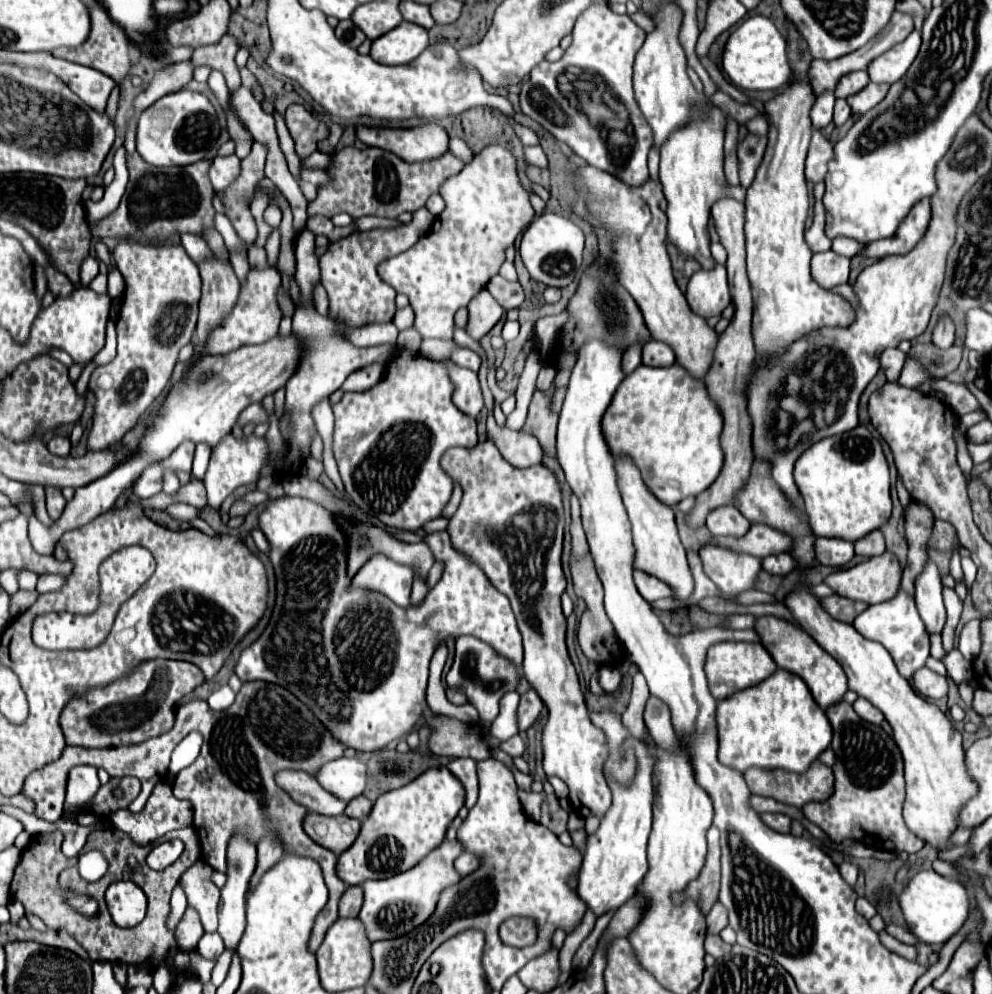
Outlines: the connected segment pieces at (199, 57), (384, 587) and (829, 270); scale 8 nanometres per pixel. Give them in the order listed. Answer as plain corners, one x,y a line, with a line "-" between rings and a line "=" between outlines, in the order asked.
227,33
217,43
201,45
199,49
195,49
191,61
195,65
209,65
209,67
221,71
225,75
229,91
233,91
233,89
237,89
237,85
241,85
239,69
235,65
237,49
239,49
239,41
=
373,555
353,577
353,587
377,589
399,605
399,591
411,591
413,571
409,565
395,563
387,555
=
833,251
815,253
811,257
811,277
823,289
833,289
835,285
847,283
849,277
849,257
841,257

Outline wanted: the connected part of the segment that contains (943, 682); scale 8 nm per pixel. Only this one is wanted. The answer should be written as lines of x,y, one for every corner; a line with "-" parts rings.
921,667
917,669
917,673
913,675
913,687
917,689
919,695
929,697
929,699
939,699
943,695
947,695
949,685
947,685
947,677
937,675
935,671

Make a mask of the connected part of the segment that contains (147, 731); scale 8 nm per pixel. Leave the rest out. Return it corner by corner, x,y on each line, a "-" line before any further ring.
149,659
139,663
133,673
109,685
87,689
83,697
73,697
59,717
67,745
75,747
119,747
137,745
151,737
163,735
173,727
173,705
183,695
205,683
201,669
187,661

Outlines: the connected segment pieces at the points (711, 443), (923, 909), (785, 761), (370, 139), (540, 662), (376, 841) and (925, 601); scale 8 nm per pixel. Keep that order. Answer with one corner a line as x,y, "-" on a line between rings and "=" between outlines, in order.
677,363
671,367
639,365
621,381
605,417
601,419
601,431
613,456
629,455
635,467
641,471
641,479
647,489
667,507
677,505
689,495
699,495
717,479
723,465
723,451
719,445
721,429
721,413
709,399
705,383
689,377
689,373
=
925,869
913,875
909,883
903,887
899,895
899,907
909,925
909,931
919,941
929,945
943,945
957,929
963,927
967,919
967,911
969,911
969,899
961,883
943,877
935,873
933,869
=
777,669
753,689
743,689
719,701
717,727
719,761
737,771
771,767
803,773
831,743
831,725
825,711
813,699
807,683
785,669
=
425,123
413,129
355,127
355,135
365,145
393,151
409,163
433,159
447,151
447,131
437,123
=
491,441
477,443
471,449
463,449
463,447
447,449
441,457
441,469
453,479
453,483
459,483
463,489
461,505
447,525
447,533
451,537
453,549
457,549
459,553
465,553
469,561
479,565
487,575
487,579
491,581
491,585
509,597
513,613
517,617
519,631
523,635
525,679
549,709
549,721
543,729
545,773
549,777
555,775
567,783
569,801
573,801
573,809
577,815
603,817
611,805
611,791
603,777
603,765
609,757
609,747
607,747
605,733
599,727
595,727
589,719
589,711
585,707
585,699
579,687
579,677
565,645
567,623
561,611
561,595
567,585
561,569
565,515
559,483
553,477
553,473
543,465
529,467
529,469
511,467
=
447,767
427,769
425,773
421,773
409,785
381,795
375,801
369,817
361,823
361,831
359,831
355,843
339,855
339,859
337,859
337,877
341,881
345,881
347,885
361,885
367,879
387,879
387,877
393,877
397,873
403,873
403,871
411,869
431,849
441,845
441,841
445,839
447,827
457,817
457,811
463,807
463,803
465,803
465,789
459,783
459,779
=
929,561
915,583
915,603
929,635
941,633
945,625
945,607
943,607
941,589
943,589
943,583
941,583
939,571
935,563

